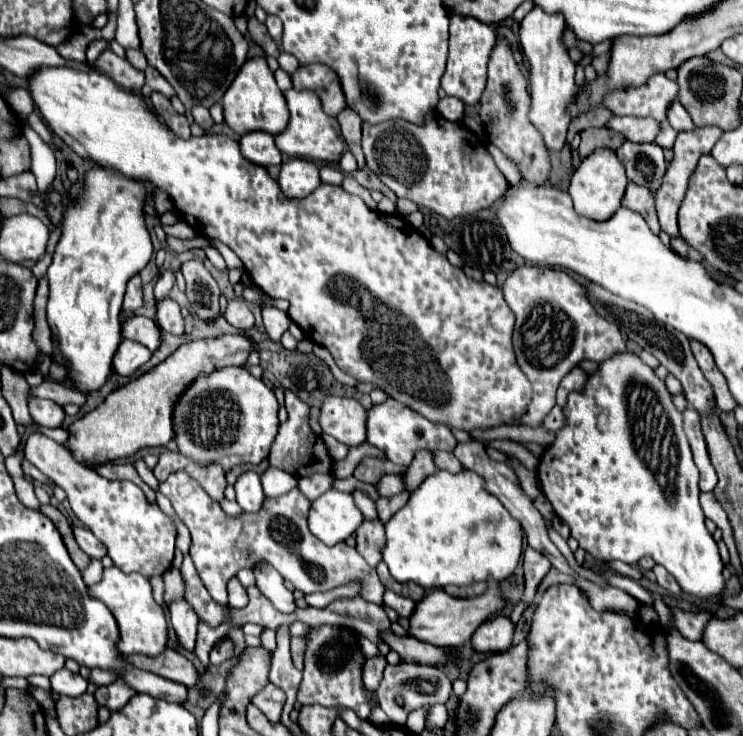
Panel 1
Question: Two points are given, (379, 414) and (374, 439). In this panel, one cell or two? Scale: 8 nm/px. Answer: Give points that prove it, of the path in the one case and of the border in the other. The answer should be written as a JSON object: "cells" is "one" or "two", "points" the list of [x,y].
{"cells":"one","points":[[373,427]]}

